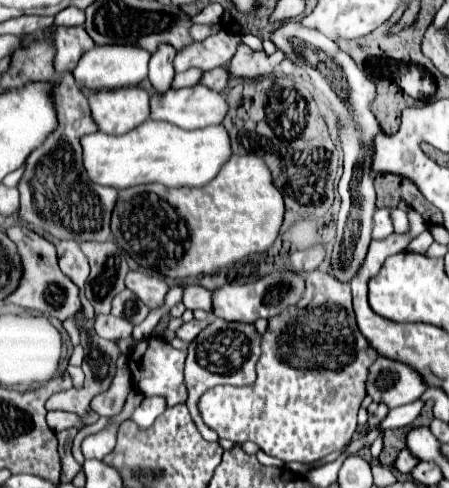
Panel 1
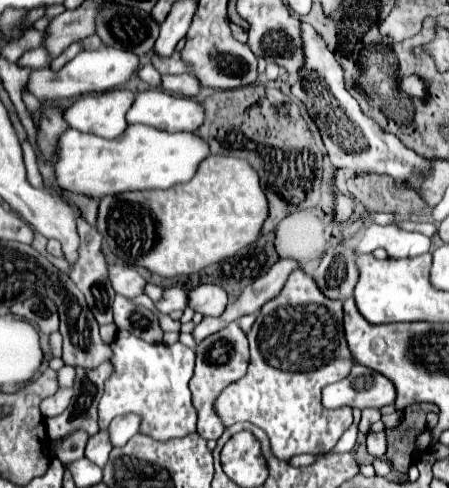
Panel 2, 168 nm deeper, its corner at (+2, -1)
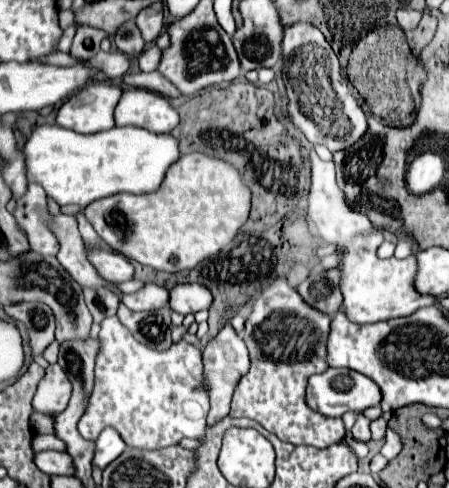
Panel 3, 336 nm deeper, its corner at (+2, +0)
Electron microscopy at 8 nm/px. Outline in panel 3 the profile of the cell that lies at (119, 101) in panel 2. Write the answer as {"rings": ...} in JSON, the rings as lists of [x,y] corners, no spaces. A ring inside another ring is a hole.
{"rings":[[[94,82],[72,94],[58,110],[56,124],[80,134],[94,134],[114,128],[114,108],[122,88],[108,82]]]}

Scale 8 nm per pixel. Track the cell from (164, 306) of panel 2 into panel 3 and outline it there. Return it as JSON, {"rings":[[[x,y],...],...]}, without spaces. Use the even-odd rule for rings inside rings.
{"rings":[[[146,284],[140,292],[136,294],[124,294],[122,302],[130,308],[130,310],[158,310],[168,306],[170,302],[170,292],[164,286],[158,284]]]}

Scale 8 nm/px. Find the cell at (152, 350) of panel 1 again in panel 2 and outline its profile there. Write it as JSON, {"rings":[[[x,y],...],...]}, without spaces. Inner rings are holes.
{"rings":[[[118,331],[110,347],[110,363],[114,365],[114,371],[104,383],[104,397],[98,405],[98,427],[106,429],[116,415],[136,413],[142,417],[138,433],[148,435],[154,441],[164,443],[174,437],[196,433],[196,409],[188,389],[196,359],[194,349],[182,345],[180,341],[174,345],[150,345],[126,331]]]}

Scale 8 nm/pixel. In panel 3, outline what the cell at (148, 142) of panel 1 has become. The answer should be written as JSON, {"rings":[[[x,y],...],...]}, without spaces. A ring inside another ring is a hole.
{"rings":[[[38,126],[32,136],[26,140],[24,148],[26,158],[26,170],[28,170],[28,182],[38,182],[46,190],[48,196],[52,196],[60,206],[64,204],[78,204],[86,208],[90,202],[118,194],[118,192],[132,192],[132,194],[144,194],[154,192],[160,188],[166,170],[174,160],[180,156],[180,144],[172,134],[154,134],[146,132],[138,126],[116,126],[112,130],[96,132],[96,134],[78,134],[74,130],[66,130],[62,126]]]}

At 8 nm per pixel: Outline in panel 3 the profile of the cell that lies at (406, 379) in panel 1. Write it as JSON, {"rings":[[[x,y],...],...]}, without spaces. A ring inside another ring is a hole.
{"rings":[[[328,368],[324,374],[314,374],[308,380],[308,390],[306,390],[308,406],[324,416],[342,416],[348,410],[362,412],[370,406],[378,406],[382,400],[380,396],[382,392],[378,390],[378,384],[374,384],[374,380],[346,368]]]}

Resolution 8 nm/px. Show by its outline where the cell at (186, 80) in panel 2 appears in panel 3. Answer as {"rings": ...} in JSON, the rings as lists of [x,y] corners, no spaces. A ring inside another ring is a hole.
{"rings":[[[138,72],[138,74],[126,74],[124,82],[130,88],[144,88],[144,90],[152,90],[158,92],[166,98],[178,98],[180,92],[178,88],[174,88],[174,84],[170,84],[160,72]]]}

